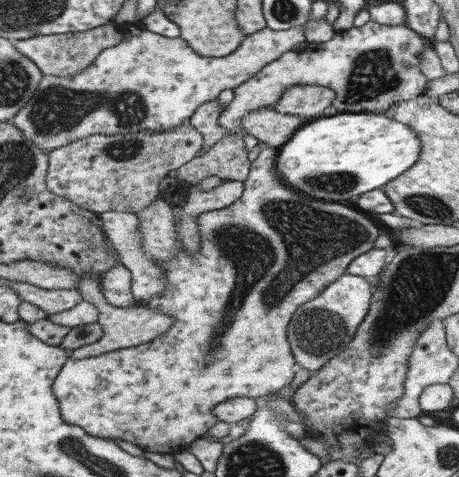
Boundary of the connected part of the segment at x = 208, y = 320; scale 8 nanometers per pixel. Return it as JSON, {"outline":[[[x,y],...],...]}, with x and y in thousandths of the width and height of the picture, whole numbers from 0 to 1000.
{"outline":[[[562,302],[560,329],[545,340],[538,371],[529,379],[529,398],[523,413],[495,434],[458,440],[436,447],[427,453],[429,486],[434,493],[434,526],[412,530],[397,516],[388,530],[381,530],[368,547],[338,547],[338,556],[353,564],[355,581],[362,581],[359,610],[325,627],[320,635],[307,635],[307,642],[338,646],[346,654],[368,658],[377,667],[370,690],[364,690],[355,702],[329,711],[320,719],[307,719],[294,727],[272,727],[261,734],[235,736],[209,746],[190,746],[185,753],[155,753],[137,761],[129,782],[120,788],[111,807],[111,818],[124,834],[129,847],[129,870],[137,885],[168,893],[190,910],[216,918],[246,922],[261,918],[281,929],[290,929],[312,941],[312,945],[379,950],[407,937],[416,925],[429,916],[444,914],[455,895],[468,891],[471,878],[460,868],[473,845],[481,845],[505,832],[542,832],[569,836],[573,830],[586,830],[586,824],[599,824],[630,807],[638,799],[638,786],[645,776],[645,761],[625,717],[621,690],[625,677],[641,658],[643,648],[658,635],[669,635],[693,614],[699,614],[708,602],[728,593],[743,577],[752,574],[752,564],[773,537],[786,535],[806,522],[813,522],[813,505],[821,495],[837,486],[837,478],[824,474],[815,461],[780,438],[760,436],[736,423],[717,426],[717,421],[695,421],[695,417],[673,417],[664,407],[643,405],[638,394],[630,392],[599,361],[599,325],[603,314]]]}

